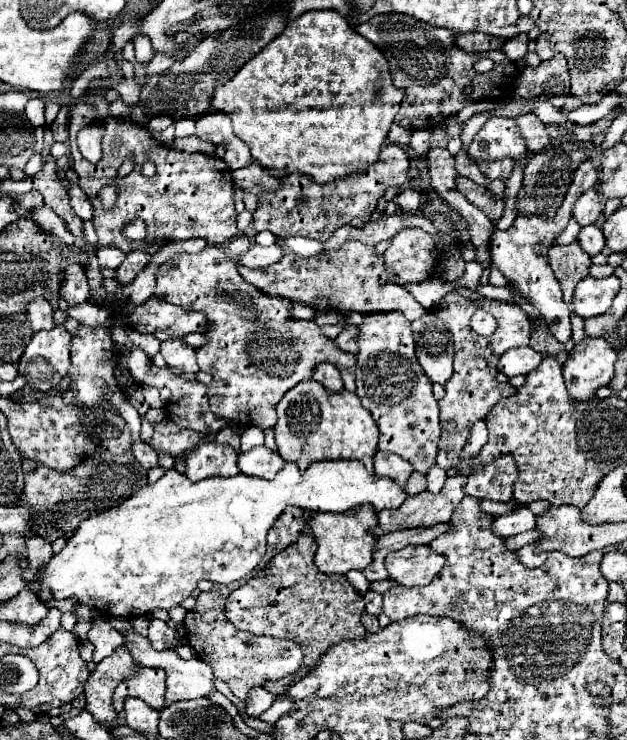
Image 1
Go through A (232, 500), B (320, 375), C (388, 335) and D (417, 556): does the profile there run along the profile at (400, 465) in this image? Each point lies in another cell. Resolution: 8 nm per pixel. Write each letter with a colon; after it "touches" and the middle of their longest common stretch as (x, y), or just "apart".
A: touches (390, 479)
B: apart
C: touches (398, 456)
D: apart

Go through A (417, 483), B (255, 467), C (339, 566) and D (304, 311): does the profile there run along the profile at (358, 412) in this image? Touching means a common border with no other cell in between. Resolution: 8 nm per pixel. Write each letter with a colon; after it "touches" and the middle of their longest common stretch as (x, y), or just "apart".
A: apart
B: touches (280, 456)
C: apart
D: apart

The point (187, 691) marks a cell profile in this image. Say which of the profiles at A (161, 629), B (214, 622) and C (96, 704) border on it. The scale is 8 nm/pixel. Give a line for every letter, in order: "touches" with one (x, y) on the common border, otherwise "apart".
A: touches (155, 648)
B: touches (208, 663)
C: touches (131, 655)

